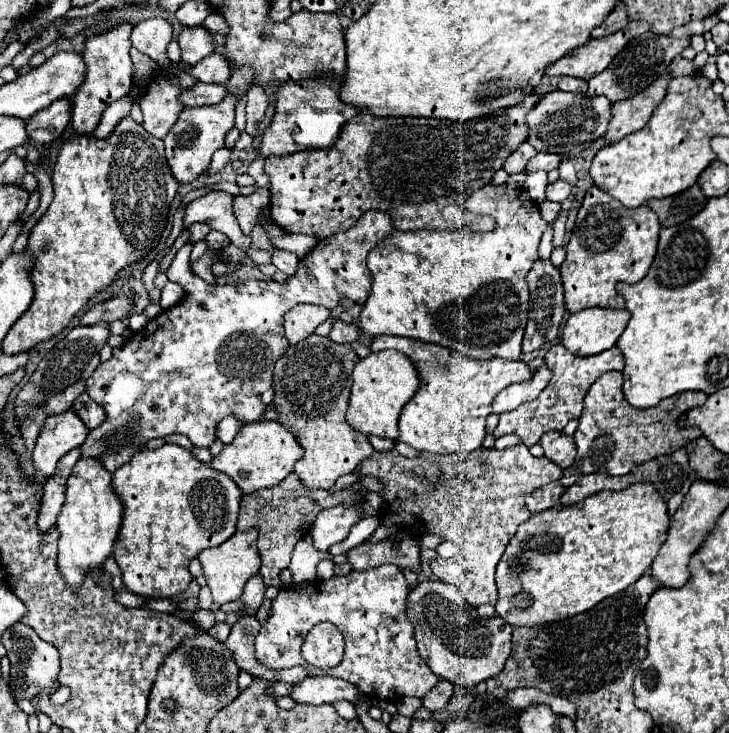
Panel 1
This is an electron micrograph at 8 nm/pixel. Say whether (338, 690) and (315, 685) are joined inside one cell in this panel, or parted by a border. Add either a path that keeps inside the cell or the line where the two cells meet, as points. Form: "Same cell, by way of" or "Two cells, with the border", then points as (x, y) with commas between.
Same cell, by way of (321, 694)

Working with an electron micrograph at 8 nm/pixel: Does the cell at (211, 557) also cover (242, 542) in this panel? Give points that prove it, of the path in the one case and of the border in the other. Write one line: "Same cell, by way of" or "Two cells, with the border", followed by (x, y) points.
Same cell, by way of (227, 553)

